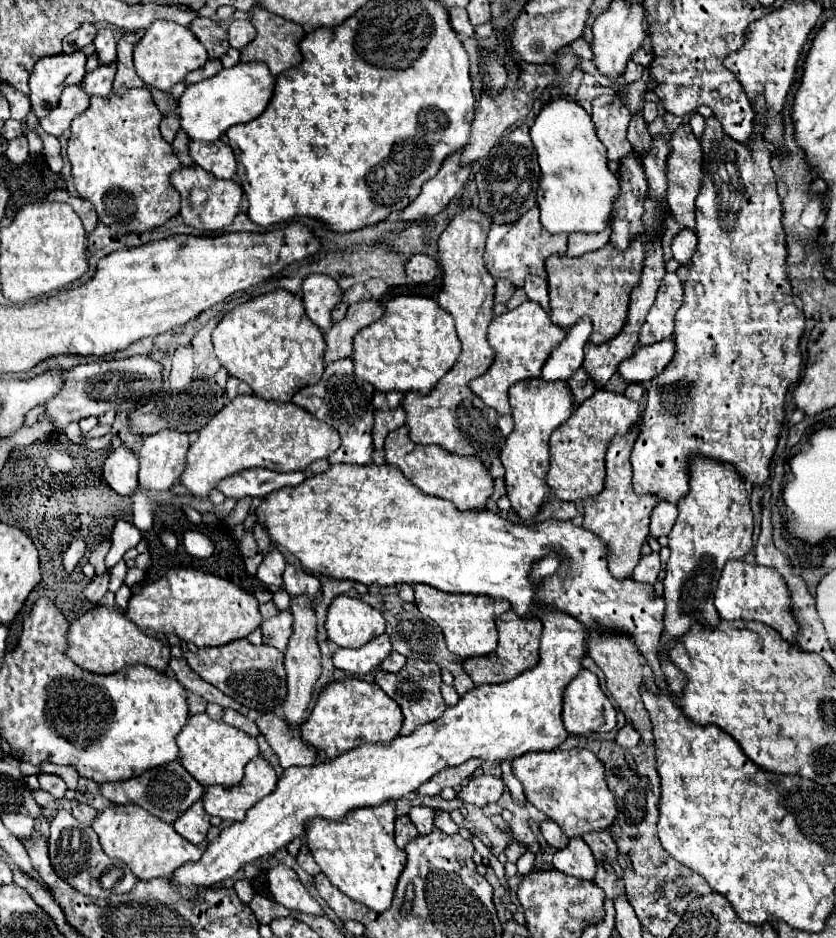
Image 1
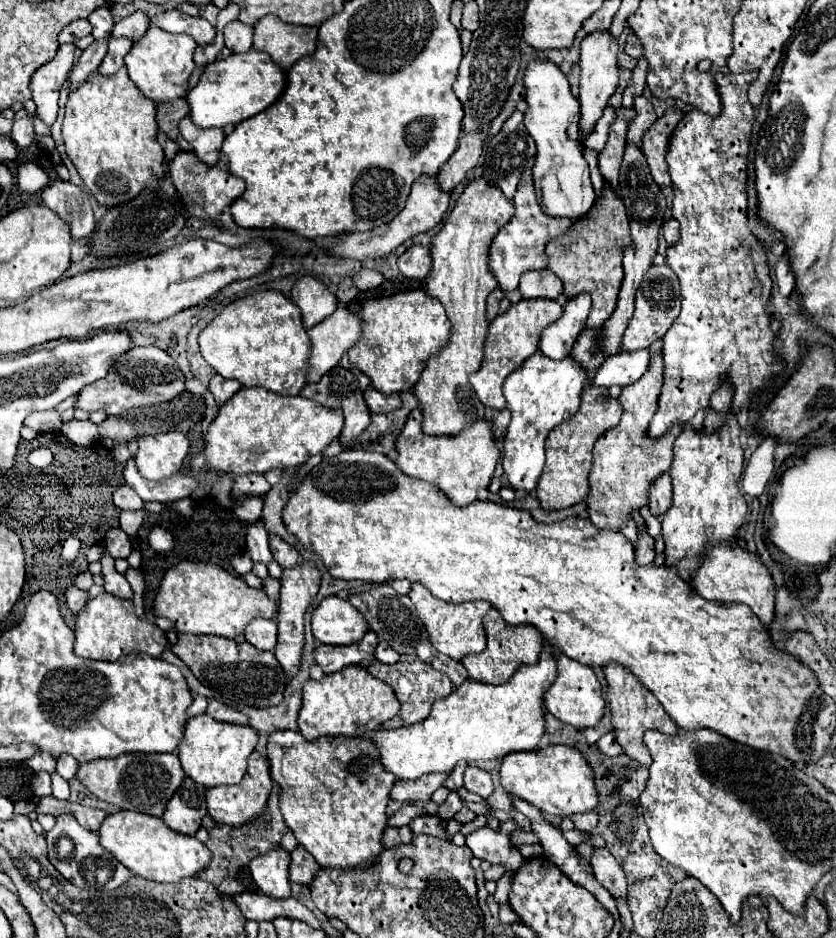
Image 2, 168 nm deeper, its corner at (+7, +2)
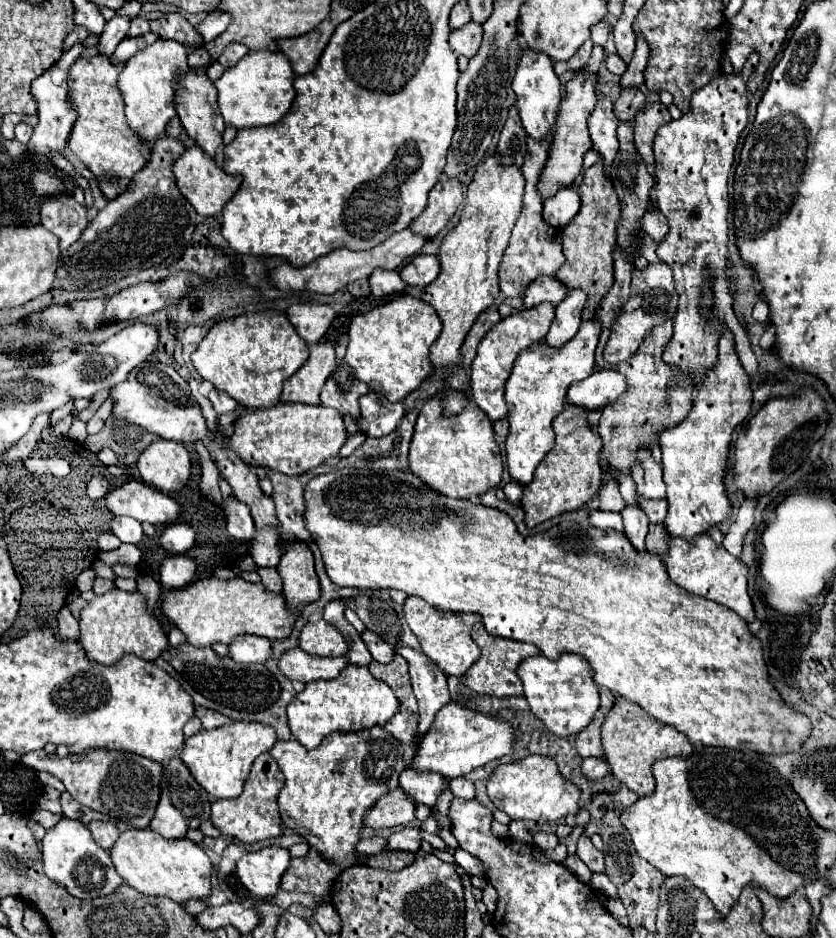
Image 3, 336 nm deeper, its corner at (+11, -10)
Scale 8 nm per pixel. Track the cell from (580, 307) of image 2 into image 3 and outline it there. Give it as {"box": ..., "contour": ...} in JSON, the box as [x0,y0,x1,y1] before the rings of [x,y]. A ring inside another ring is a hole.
{"box":[545,290,587,348],"contour":[[[569,290],[565,300],[555,306],[555,320],[551,324],[549,334],[545,336],[545,344],[555,348],[569,342],[581,326],[581,312],[587,302],[587,294],[583,290]]]}

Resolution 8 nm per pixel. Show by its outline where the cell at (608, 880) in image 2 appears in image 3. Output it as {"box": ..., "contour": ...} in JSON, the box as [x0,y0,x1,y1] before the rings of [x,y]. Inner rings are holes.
{"box":[577,836,605,874],"contour":[[[581,836],[579,844],[577,844],[577,856],[589,866],[591,872],[597,874],[605,874],[605,862],[603,862],[603,852],[599,852],[589,838]]]}

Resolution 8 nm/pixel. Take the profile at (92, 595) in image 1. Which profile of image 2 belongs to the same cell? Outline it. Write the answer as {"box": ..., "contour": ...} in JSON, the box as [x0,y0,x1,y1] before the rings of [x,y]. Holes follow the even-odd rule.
{"box":[65,586,87,614],"contour":[[[69,586],[67,590],[65,590],[65,602],[67,602],[67,606],[69,606],[69,610],[73,612],[73,614],[77,614],[77,612],[81,612],[83,610],[83,606],[87,604],[87,592],[85,590],[79,590],[79,588],[75,588],[75,586]]]}

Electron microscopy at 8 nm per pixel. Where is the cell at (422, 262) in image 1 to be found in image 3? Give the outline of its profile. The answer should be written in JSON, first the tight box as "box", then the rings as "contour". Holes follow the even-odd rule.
{"box":[399,256,439,288],"contour":[[[415,256],[399,270],[399,274],[407,286],[425,288],[437,278],[439,262],[435,256]]]}

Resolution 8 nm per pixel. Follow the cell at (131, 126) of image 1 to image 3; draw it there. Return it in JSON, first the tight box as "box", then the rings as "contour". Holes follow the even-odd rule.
{"box":[67,54,151,200],"contour":[[[97,54],[77,60],[69,70],[69,106],[77,112],[77,120],[71,128],[67,148],[93,172],[97,186],[107,200],[115,200],[123,194],[133,174],[139,172],[151,156],[147,142],[127,126],[123,98],[115,84],[121,68],[123,64],[111,64],[107,56]]]}

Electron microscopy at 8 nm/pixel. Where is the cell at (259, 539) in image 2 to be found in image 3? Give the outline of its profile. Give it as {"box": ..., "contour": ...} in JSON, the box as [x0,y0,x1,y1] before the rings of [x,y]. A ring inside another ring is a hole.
{"box":[225,498,255,542],"contour":[[[229,498],[225,502],[225,514],[227,514],[227,532],[237,540],[251,542],[255,536],[255,526],[249,508],[237,498]]]}

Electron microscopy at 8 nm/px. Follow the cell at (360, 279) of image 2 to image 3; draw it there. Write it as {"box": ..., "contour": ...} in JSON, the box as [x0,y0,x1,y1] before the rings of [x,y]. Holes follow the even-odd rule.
{"box":[369,270,405,298],"contour":[[[375,270],[375,274],[369,276],[369,288],[371,288],[371,296],[381,298],[387,294],[395,294],[405,290],[405,282],[401,284],[401,276],[399,272],[385,272],[385,270]]]}

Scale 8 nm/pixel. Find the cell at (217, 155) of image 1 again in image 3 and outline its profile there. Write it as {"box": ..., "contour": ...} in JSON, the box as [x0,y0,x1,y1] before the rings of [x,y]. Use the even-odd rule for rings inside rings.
{"box":[175,68,223,156],"contour":[[[189,68],[189,72],[183,76],[183,80],[179,82],[177,88],[177,98],[175,98],[175,108],[177,108],[177,116],[181,120],[181,126],[185,128],[185,132],[189,134],[189,138],[207,154],[207,156],[215,156],[215,150],[223,144],[223,118],[219,114],[217,108],[217,90],[213,86],[213,82],[205,76],[205,72],[195,72]]]}

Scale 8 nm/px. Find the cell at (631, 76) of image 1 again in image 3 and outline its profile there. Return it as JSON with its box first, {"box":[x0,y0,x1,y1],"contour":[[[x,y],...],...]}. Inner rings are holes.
{"box":[605,54,627,76],"contour":[[[609,54],[607,60],[605,60],[605,64],[607,64],[607,70],[613,72],[613,74],[617,74],[617,76],[623,76],[625,70],[627,70],[627,64],[617,54]]]}

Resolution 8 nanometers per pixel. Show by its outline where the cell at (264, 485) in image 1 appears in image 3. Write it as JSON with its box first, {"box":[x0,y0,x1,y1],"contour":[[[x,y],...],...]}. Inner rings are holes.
{"box":[107,474,180,525],"contour":[[[127,474],[127,482],[113,490],[107,498],[107,508],[115,516],[133,516],[139,522],[169,525],[178,521],[180,504],[163,492],[145,486]]]}

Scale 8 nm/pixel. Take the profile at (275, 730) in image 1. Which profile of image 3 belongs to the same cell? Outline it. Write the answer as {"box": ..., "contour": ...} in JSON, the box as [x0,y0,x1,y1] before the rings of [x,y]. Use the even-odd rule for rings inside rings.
{"box":[269,726,405,870],"contour":[[[373,726],[369,730],[361,730],[353,734],[351,732],[329,734],[321,742],[321,746],[313,750],[303,748],[297,740],[287,740],[287,742],[279,740],[275,742],[269,754],[275,758],[275,762],[279,764],[285,776],[285,786],[277,798],[285,828],[303,836],[309,848],[317,850],[321,858],[327,860],[327,864],[335,864],[341,870],[359,864],[361,860],[355,846],[361,840],[363,818],[379,798],[383,798],[391,788],[399,786],[399,774],[405,770],[405,746],[399,744],[399,740],[391,738],[391,734],[387,734],[383,728]]]}

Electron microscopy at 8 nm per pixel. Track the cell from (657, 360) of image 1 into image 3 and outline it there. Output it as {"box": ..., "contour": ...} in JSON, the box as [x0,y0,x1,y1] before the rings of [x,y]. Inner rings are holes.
{"box":[567,368,627,410],"contour":[[[603,368],[599,372],[593,372],[589,378],[575,382],[567,392],[567,402],[595,410],[605,408],[623,392],[627,392],[627,380],[623,374]]]}

